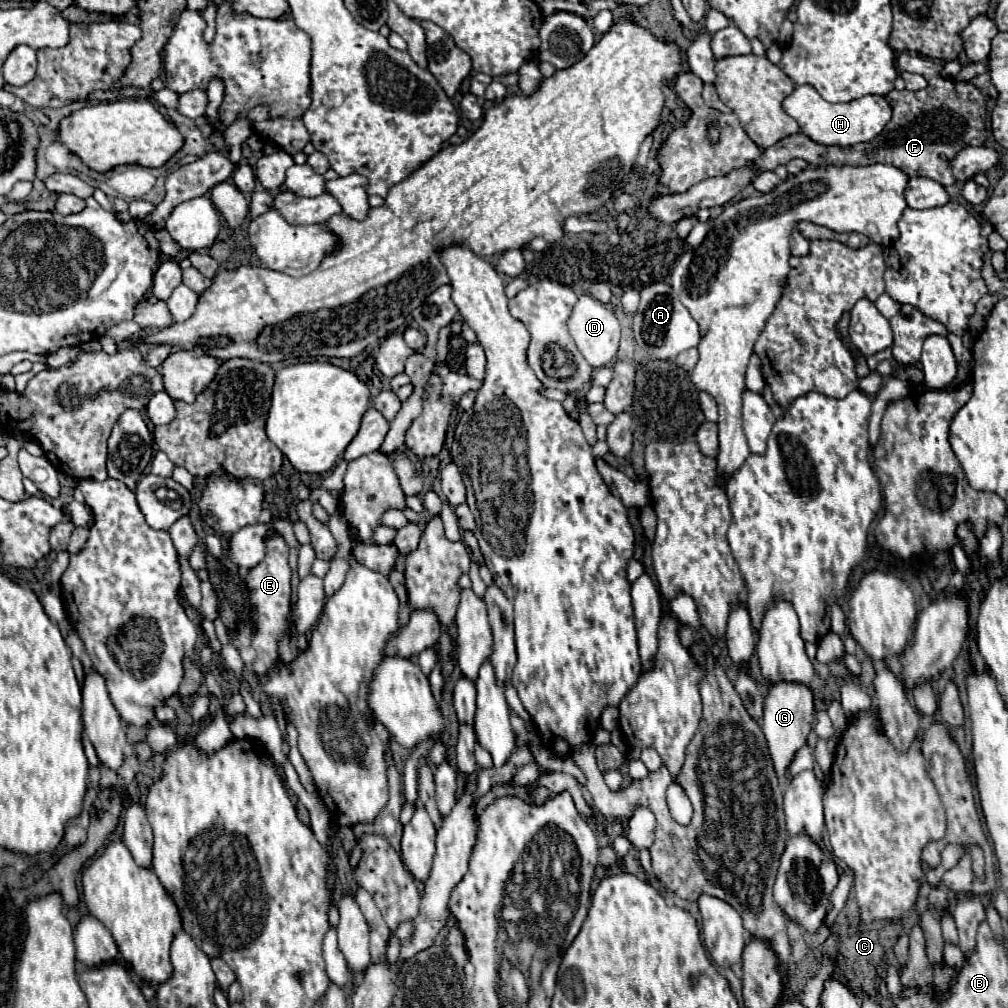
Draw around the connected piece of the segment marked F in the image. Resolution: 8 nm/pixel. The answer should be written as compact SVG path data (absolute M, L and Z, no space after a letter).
M907 52L897 56L899 70L921 74L929 86L921 92L909 92L909 90L893 90L885 96L889 106L893 108L893 118L883 128L881 134L877 134L869 142L861 142L855 146L823 146L807 138L805 134L797 132L791 136L781 138L775 146L763 150L763 156L757 160L755 166L763 170L775 170L779 164L787 164L793 158L803 158L811 166L823 168L823 166L869 166L869 164L891 164L899 170L903 170L907 176L911 174L923 174L943 186L955 184L951 178L951 158L963 148L963 146L983 146L987 138L987 108L985 108L985 96L979 88L975 88L971 82L957 82L951 78L943 78L941 66L923 56L911 56Z

